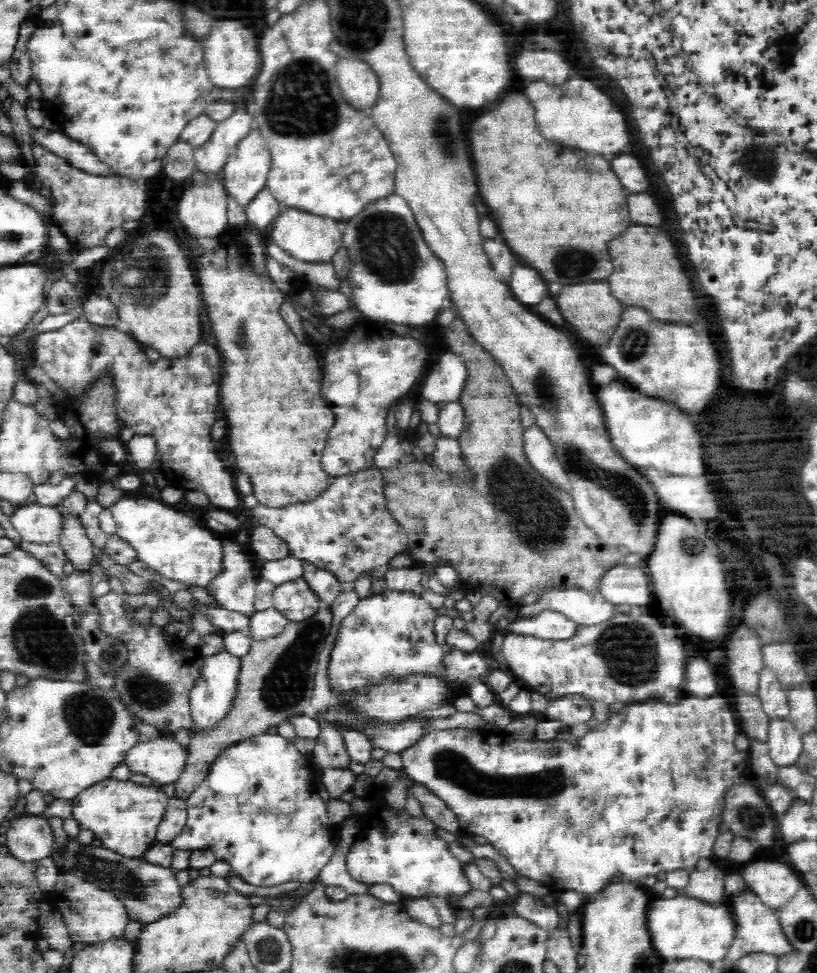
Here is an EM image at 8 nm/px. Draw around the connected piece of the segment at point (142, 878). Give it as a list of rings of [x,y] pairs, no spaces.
[[[70,835],[67,836],[64,846],[58,846],[54,842],[49,854],[58,854],[62,872],[83,877],[98,888],[117,896],[124,903],[129,918],[142,925],[158,920],[166,913],[172,912],[181,901],[181,886],[170,867],[150,864],[142,857],[122,856],[110,848],[92,846],[92,843],[80,844],[76,837]]]

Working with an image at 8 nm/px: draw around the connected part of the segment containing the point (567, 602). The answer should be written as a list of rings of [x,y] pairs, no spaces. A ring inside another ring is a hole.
[[[576,588],[552,590],[537,598],[534,604],[519,608],[518,617],[532,617],[544,609],[562,613],[577,625],[594,626],[608,622],[619,608],[608,602],[600,591],[584,592]]]

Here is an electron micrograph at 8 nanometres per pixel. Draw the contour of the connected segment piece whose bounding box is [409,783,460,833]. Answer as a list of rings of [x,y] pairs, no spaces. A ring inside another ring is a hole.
[[[417,783],[409,788],[411,788],[409,795],[418,800],[424,814],[432,819],[439,828],[451,833],[460,833],[460,820],[456,817],[456,813],[440,797]]]

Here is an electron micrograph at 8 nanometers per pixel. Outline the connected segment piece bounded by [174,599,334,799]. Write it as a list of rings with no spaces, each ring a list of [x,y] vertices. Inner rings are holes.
[[[320,599],[320,608],[317,608],[316,614],[301,621],[290,621],[280,634],[272,636],[272,638],[253,640],[250,651],[240,662],[238,694],[236,694],[232,710],[228,712],[226,720],[216,724],[212,730],[200,732],[200,734],[191,737],[184,770],[178,780],[174,782],[176,784],[174,797],[187,799],[197,786],[204,782],[203,780],[208,776],[212,763],[226,747],[236,741],[256,736],[256,734],[266,733],[270,726],[278,726],[280,722],[287,720],[291,716],[299,715],[300,713],[312,714],[311,696],[315,687],[316,666],[318,666],[320,653],[325,648],[328,632],[332,628],[332,620],[334,620],[334,616],[332,615],[331,605]]]

